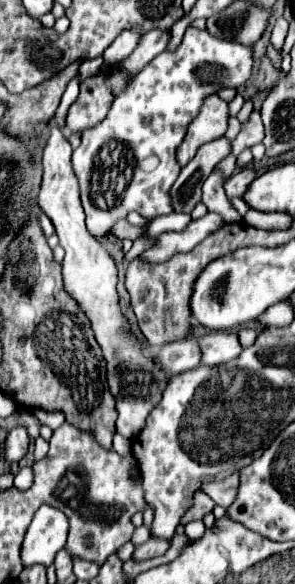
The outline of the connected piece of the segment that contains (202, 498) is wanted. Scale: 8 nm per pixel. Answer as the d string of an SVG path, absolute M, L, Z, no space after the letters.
M202 491L194 493L194 505L182 517L182 525L186 525L188 521L194 521L194 519L202 519L206 513L212 511L212 507L214 507L214 501L210 497L206 497Z

